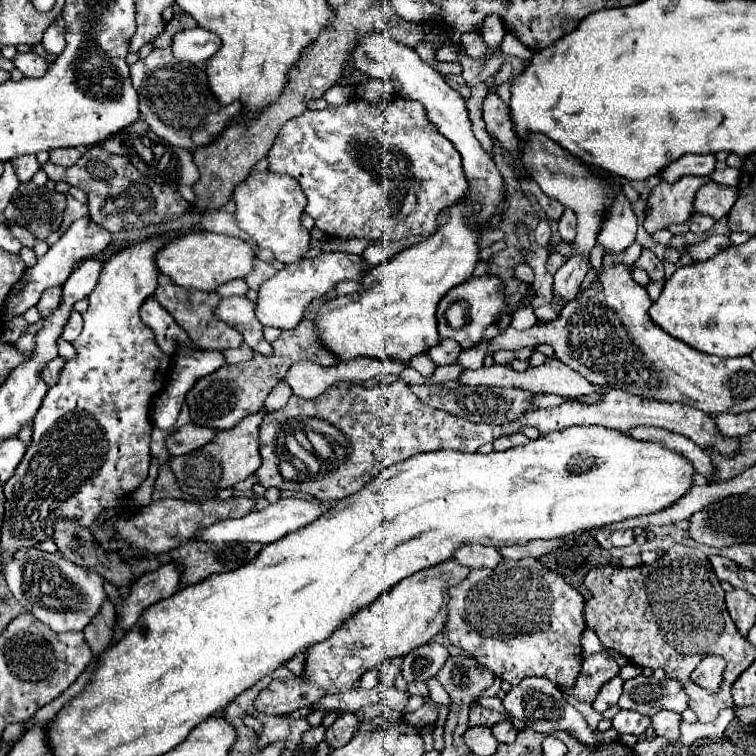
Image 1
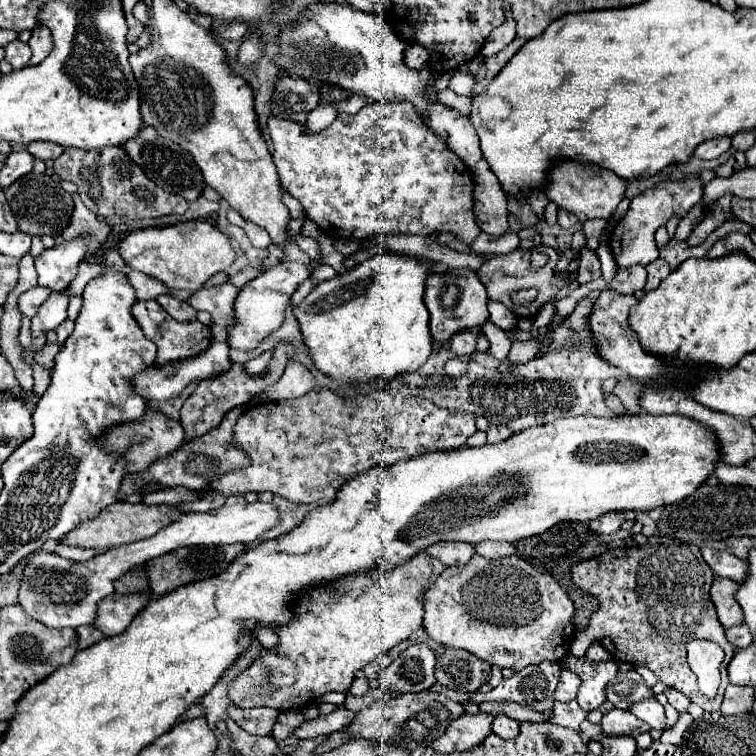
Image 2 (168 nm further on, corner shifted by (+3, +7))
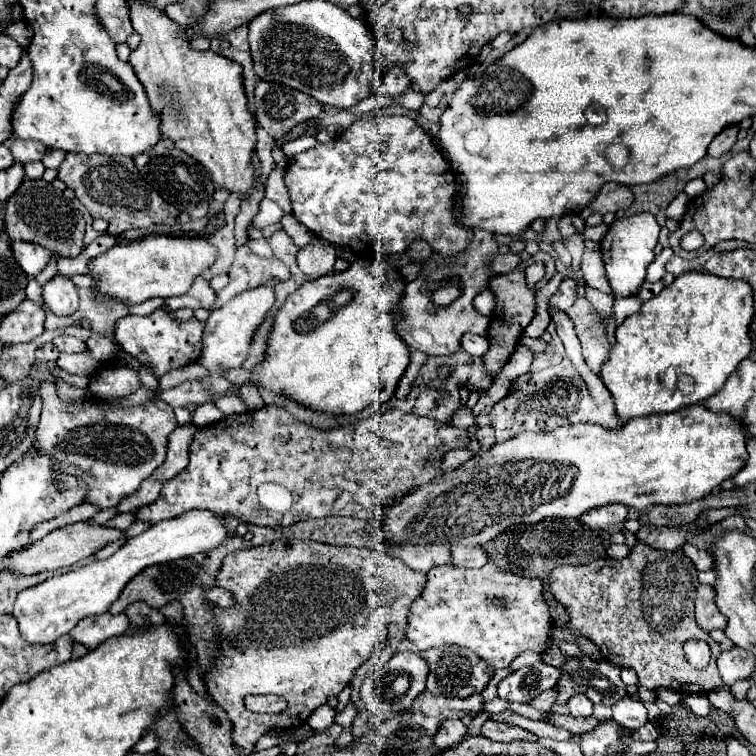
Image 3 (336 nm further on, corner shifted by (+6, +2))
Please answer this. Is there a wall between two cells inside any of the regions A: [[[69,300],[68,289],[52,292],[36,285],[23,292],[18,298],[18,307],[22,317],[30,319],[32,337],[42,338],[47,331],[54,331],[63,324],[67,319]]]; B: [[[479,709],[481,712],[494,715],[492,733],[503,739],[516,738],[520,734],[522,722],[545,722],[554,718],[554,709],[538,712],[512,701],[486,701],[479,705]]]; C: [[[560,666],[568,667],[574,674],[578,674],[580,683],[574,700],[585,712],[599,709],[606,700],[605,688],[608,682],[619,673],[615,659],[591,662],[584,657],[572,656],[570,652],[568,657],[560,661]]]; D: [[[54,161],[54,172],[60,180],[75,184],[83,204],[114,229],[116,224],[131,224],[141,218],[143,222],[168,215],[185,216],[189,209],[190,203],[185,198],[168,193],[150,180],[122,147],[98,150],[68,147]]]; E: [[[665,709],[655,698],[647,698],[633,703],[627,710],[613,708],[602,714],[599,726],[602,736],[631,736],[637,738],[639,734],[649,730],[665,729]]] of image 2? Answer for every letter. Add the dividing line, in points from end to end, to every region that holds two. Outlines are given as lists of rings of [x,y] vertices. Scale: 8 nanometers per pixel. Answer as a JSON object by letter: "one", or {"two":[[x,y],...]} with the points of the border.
{"A":{"two":[[52,292],[39,307],[32,319]]},"B":{"two":[[494,715],[503,714],[513,717],[519,723]]},"C":"one","D":"one","E":{"two":[[627,709],[639,718],[651,728]]}}

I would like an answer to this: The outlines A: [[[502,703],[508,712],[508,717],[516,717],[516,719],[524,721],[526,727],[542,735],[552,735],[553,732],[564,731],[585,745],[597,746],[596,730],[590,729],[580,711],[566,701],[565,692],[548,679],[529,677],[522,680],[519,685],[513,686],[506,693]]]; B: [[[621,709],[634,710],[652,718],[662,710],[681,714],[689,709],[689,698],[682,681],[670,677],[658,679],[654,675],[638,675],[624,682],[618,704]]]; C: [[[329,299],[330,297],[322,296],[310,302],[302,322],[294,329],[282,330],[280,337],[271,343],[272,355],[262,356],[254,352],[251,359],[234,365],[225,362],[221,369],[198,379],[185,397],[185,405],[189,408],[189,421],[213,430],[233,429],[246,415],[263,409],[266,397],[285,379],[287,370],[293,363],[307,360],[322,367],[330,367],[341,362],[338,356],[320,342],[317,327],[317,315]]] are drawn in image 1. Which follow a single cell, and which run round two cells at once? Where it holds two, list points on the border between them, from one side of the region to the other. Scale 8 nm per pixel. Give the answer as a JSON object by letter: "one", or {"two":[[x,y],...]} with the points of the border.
{"A":"one","B":"one","C":"one"}

